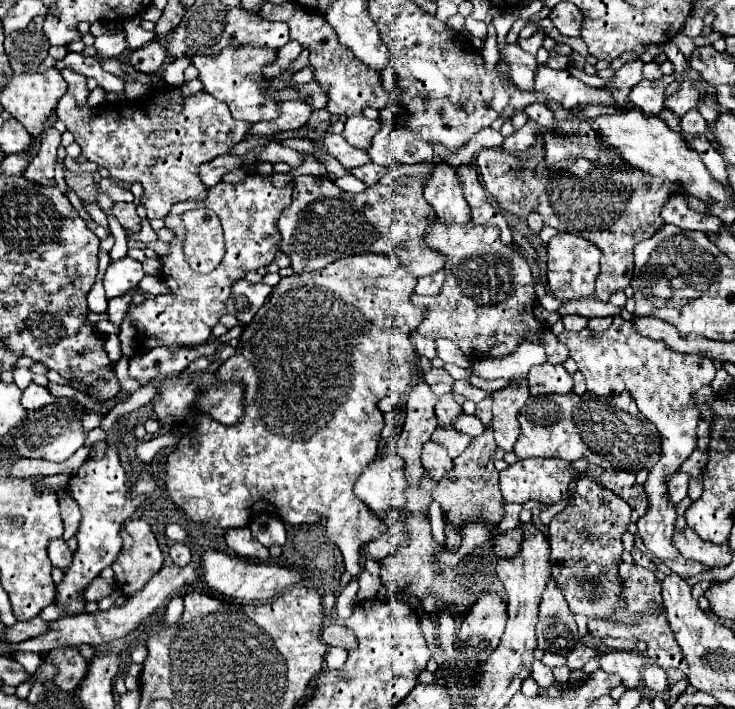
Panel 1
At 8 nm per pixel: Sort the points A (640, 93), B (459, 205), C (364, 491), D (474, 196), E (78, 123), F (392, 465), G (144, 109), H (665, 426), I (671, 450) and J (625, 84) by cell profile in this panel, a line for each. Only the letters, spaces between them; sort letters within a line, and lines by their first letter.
A
B
C F
D
E G
H I
J

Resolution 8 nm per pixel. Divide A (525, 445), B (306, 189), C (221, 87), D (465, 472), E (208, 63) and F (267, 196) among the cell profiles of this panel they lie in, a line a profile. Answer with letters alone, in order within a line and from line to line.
A
B
C E
D
F

